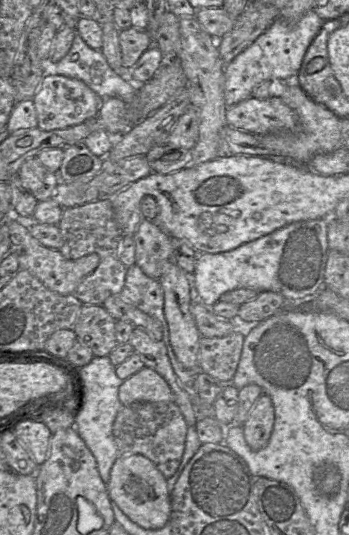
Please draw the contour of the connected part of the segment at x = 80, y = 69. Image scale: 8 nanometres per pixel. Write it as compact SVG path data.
M76 34L71 48L60 61L53 62L48 58L42 60L41 65L44 71L44 77L47 75L63 75L81 80L102 99L118 97L129 106L137 95L137 90L113 71L102 53L102 49L92 49L79 34Z

